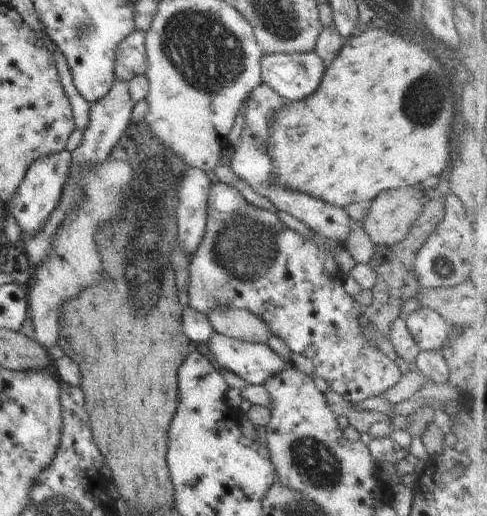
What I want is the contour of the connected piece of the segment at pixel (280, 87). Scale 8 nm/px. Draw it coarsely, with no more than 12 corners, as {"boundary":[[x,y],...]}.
{"boundary":[[314,52],[264,55],[262,83],[290,103],[326,70]]}

